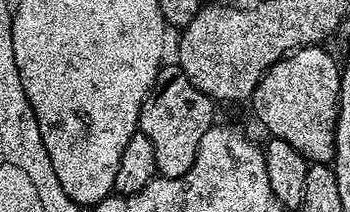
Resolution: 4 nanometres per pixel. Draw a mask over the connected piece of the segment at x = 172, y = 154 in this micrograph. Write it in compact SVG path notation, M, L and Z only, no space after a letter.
M161 65L156 83L144 98L138 130L146 136L146 140L150 140L154 148L157 175L161 178L177 178L190 172L198 144L202 144L202 136L206 136L206 132L214 125L214 102L207 94L198 92L190 80L186 80L179 65L168 65Z

